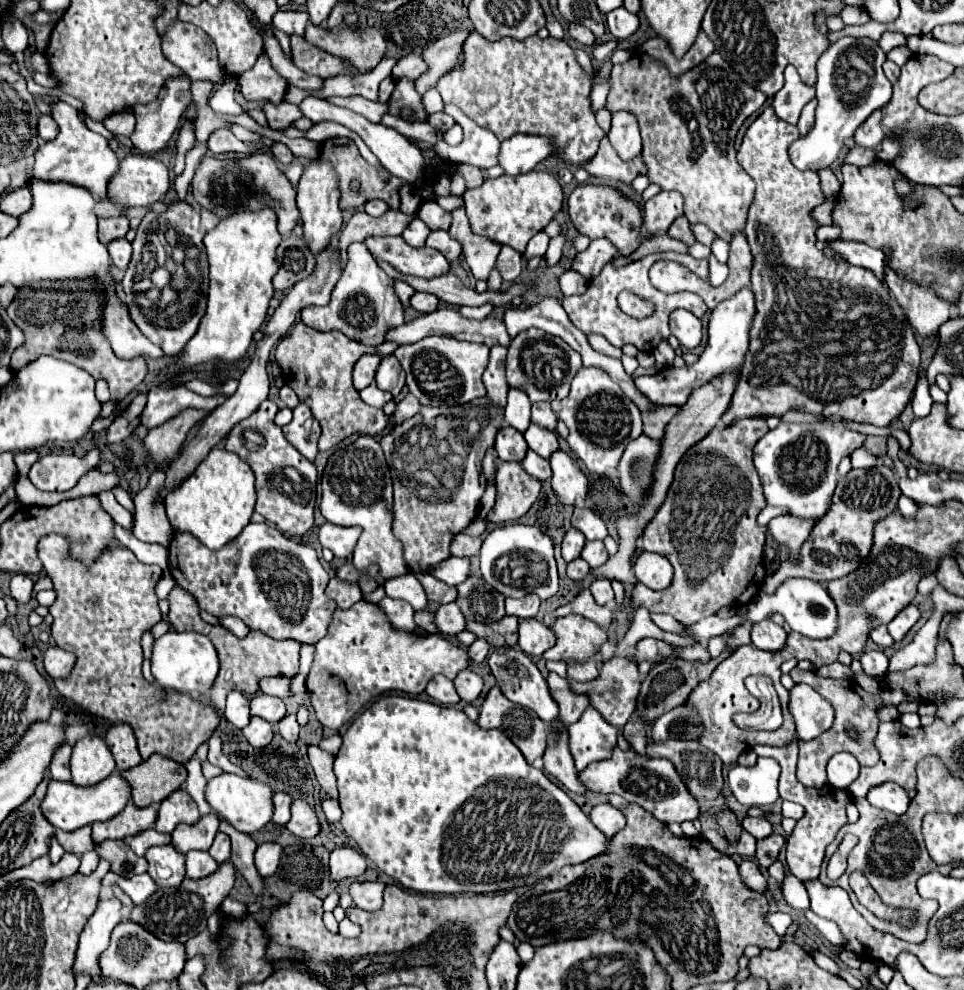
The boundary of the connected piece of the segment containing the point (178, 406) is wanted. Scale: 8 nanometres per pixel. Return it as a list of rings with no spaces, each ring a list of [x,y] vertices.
[[[154,386],[148,392],[148,404],[144,408],[140,422],[148,428],[154,428],[186,408],[200,408],[210,412],[218,408],[222,402],[224,402],[222,396],[204,398],[184,386]]]

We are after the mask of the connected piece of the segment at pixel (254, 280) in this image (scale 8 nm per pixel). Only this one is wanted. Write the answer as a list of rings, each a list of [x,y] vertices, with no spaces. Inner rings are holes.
[[[262,208],[258,212],[234,212],[234,216],[226,216],[218,222],[218,226],[214,230],[210,230],[204,238],[204,246],[208,252],[208,262],[210,262],[210,290],[208,290],[208,308],[206,314],[200,322],[198,332],[192,336],[192,340],[186,344],[184,348],[184,356],[176,362],[176,368],[170,368],[166,374],[162,374],[162,384],[166,384],[168,380],[176,378],[174,372],[186,368],[186,366],[194,366],[194,364],[202,364],[202,362],[212,362],[212,360],[220,360],[220,362],[236,362],[244,356],[244,352],[248,350],[250,342],[252,342],[252,334],[262,326],[262,322],[266,320],[266,312],[268,312],[268,302],[274,294],[274,286],[272,286],[272,278],[278,272],[278,262],[276,262],[276,248],[282,240],[278,228],[276,228],[278,220],[276,214],[272,212],[272,208]]]

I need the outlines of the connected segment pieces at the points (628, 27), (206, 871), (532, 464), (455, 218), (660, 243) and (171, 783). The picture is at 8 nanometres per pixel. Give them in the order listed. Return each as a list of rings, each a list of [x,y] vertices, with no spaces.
[[[616,8],[606,14],[606,24],[608,24],[608,30],[614,38],[624,40],[638,30],[640,20],[636,14],[630,14],[626,8]]]
[[[192,850],[186,854],[186,878],[200,880],[204,876],[210,876],[218,870],[218,862],[208,854],[200,850]]]
[[[528,450],[526,458],[522,460],[522,468],[524,468],[530,476],[534,476],[536,480],[540,480],[540,482],[544,482],[544,480],[548,480],[548,478],[552,476],[550,462],[544,460],[544,458],[540,458],[540,456],[538,456],[536,452],[532,452],[532,450]]]
[[[458,208],[458,210],[452,212],[452,226],[450,226],[448,232],[450,232],[450,236],[458,238],[458,242],[464,246],[466,264],[470,266],[474,278],[486,282],[488,274],[495,267],[500,246],[492,240],[476,236],[470,230],[464,208]]]
[[[658,234],[654,240],[646,240],[646,244],[642,244],[642,246],[638,248],[638,252],[634,252],[634,254],[630,254],[630,256],[616,256],[616,258],[614,258],[614,264],[616,264],[616,266],[624,266],[624,264],[630,264],[630,262],[634,262],[634,260],[644,258],[646,254],[654,254],[654,252],[674,251],[684,254],[686,250],[688,250],[686,244],[674,240],[674,238],[666,236],[666,234]]]
[[[154,754],[120,776],[132,788],[132,802],[138,808],[146,808],[176,792],[186,782],[186,768],[174,760]]]

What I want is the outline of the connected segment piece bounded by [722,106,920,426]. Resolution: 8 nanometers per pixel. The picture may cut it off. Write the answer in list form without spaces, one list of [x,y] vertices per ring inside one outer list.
[[[766,106],[766,110],[764,110],[764,112],[752,122],[752,126],[748,128],[748,132],[746,132],[746,136],[744,136],[744,142],[742,142],[742,146],[740,146],[740,150],[738,150],[738,162],[740,162],[740,166],[742,166],[742,168],[750,174],[750,178],[756,182],[754,202],[752,202],[752,206],[750,206],[748,222],[746,222],[746,228],[744,228],[744,234],[746,234],[746,238],[748,238],[748,244],[750,244],[752,256],[754,256],[754,264],[752,264],[752,292],[754,292],[754,298],[756,298],[756,314],[754,314],[752,328],[750,328],[750,348],[748,348],[748,352],[746,352],[746,356],[744,356],[744,364],[742,364],[742,368],[740,368],[740,380],[738,380],[738,386],[736,386],[736,390],[734,390],[734,396],[732,396],[732,402],[730,402],[728,410],[722,414],[722,422],[724,422],[726,426],[730,426],[730,424],[734,424],[736,420],[742,420],[742,418],[770,418],[770,416],[782,416],[784,412],[788,412],[788,410],[792,408],[792,410],[800,410],[800,412],[820,414],[820,416],[826,416],[826,418],[832,416],[832,418],[844,418],[844,420],[854,420],[854,422],[866,422],[866,424],[874,424],[874,426],[890,426],[892,422],[896,422],[896,420],[900,418],[900,414],[904,412],[904,408],[908,406],[908,402],[910,402],[910,398],[912,398],[914,386],[916,386],[916,382],[918,382],[918,370],[920,370],[920,346],[918,346],[918,342],[916,342],[914,330],[910,328],[910,322],[908,322],[908,328],[906,328],[906,314],[902,312],[900,304],[894,300],[894,296],[890,296],[888,288],[874,276],[874,272],[870,272],[870,270],[866,270],[866,268],[860,268],[860,266],[846,264],[846,262],[838,262],[838,260],[834,260],[834,258],[828,258],[828,256],[824,256],[824,252],[820,252],[820,250],[816,248],[816,230],[818,230],[818,222],[812,218],[812,210],[814,210],[816,206],[820,206],[820,204],[826,200],[826,196],[824,196],[824,192],[822,192],[822,188],[820,188],[818,172],[802,172],[802,170],[794,168],[794,164],[790,162],[790,158],[788,158],[788,148],[790,148],[790,144],[792,144],[796,138],[800,138],[798,126],[792,126],[792,124],[780,120],[780,118],[776,116],[774,108],[772,108],[772,106]]]

